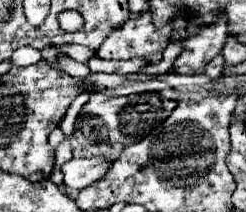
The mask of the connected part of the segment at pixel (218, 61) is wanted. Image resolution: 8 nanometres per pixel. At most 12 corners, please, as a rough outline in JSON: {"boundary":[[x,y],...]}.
{"boundary":[[213,57],[205,75],[217,79],[223,75],[223,57]]}

